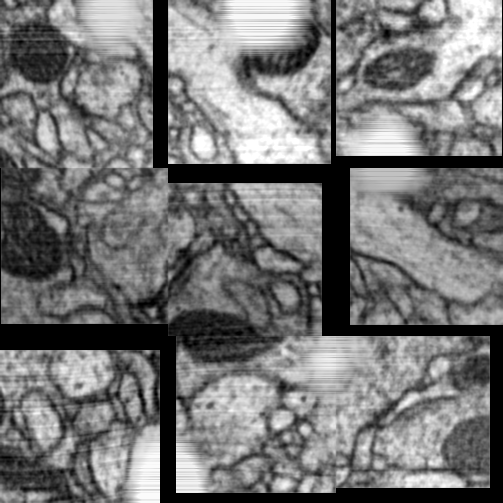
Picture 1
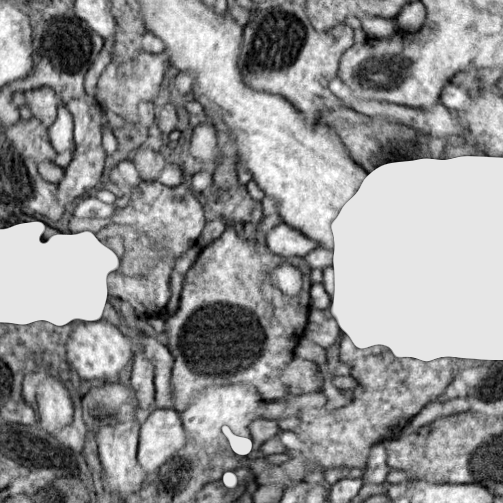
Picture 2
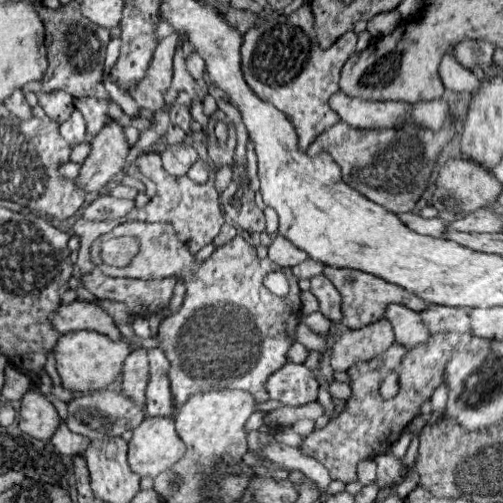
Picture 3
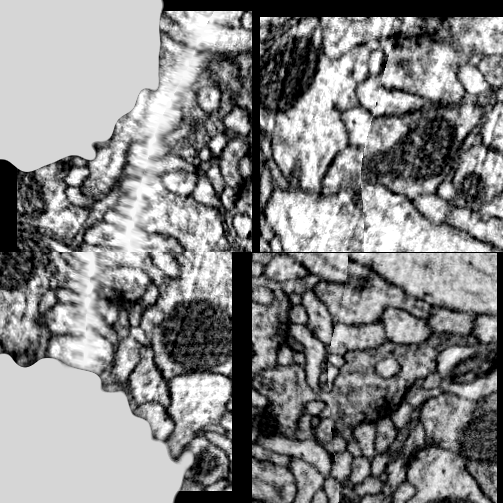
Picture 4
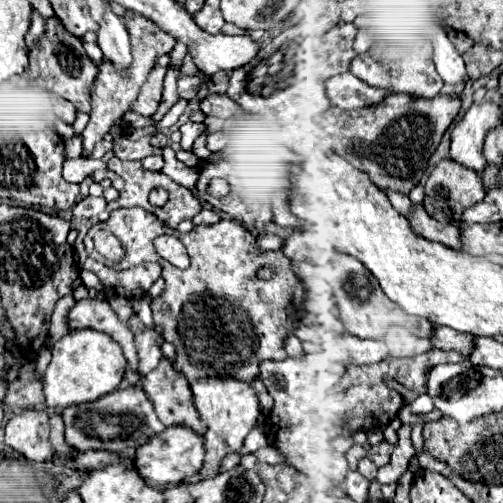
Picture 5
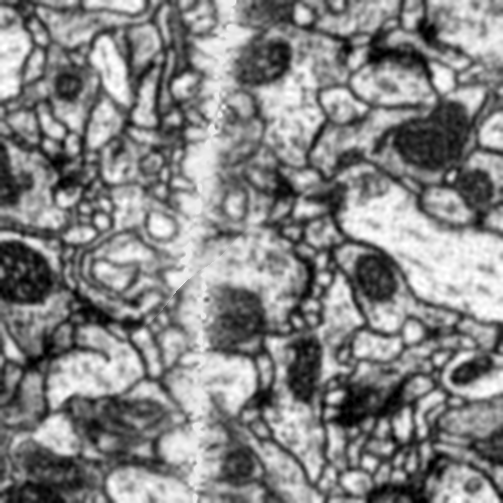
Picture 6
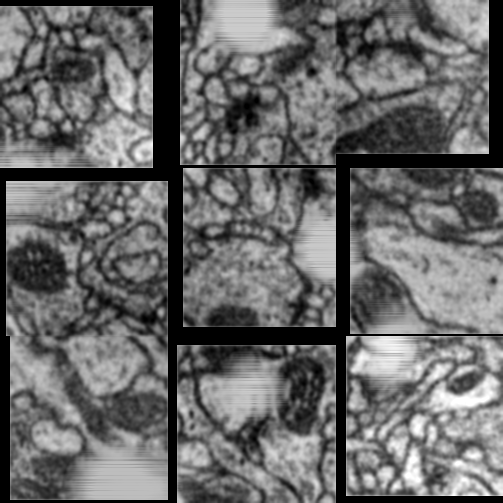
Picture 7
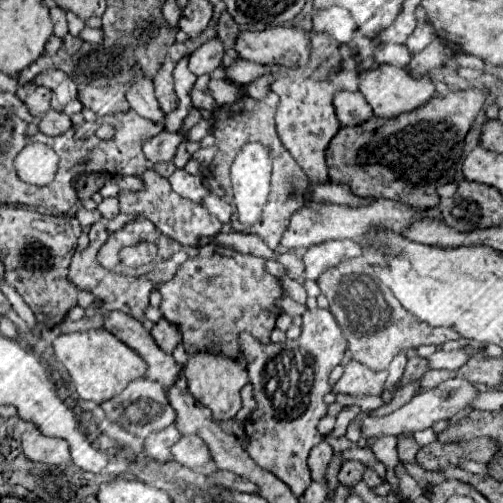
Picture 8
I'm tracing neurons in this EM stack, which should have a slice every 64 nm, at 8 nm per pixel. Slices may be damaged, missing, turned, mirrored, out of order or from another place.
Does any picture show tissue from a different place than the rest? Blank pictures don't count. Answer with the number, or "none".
none

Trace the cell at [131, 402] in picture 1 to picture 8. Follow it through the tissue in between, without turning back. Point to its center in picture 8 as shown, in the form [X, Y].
[167, 336]

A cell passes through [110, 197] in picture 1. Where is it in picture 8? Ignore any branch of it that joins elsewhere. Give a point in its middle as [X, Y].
[87, 218]

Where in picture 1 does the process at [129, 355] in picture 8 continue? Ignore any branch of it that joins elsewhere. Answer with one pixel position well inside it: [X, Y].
[81, 366]

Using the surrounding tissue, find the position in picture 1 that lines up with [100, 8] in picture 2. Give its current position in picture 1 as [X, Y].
[72, 17]

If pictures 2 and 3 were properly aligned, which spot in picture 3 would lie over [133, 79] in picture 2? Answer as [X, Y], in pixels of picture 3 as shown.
[142, 67]

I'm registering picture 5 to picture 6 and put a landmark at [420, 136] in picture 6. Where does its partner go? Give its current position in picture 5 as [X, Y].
[397, 146]

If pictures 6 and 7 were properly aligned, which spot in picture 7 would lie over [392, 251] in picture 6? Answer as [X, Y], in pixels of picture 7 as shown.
[394, 269]

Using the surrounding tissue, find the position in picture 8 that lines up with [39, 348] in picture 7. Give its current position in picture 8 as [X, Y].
[29, 351]

